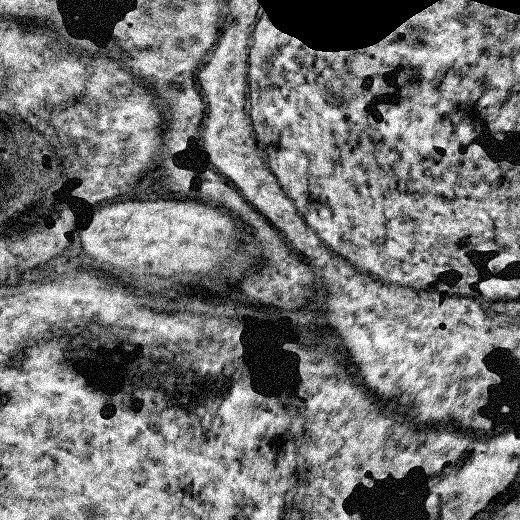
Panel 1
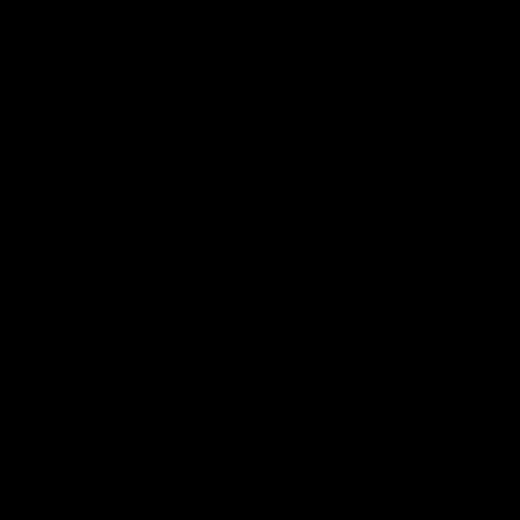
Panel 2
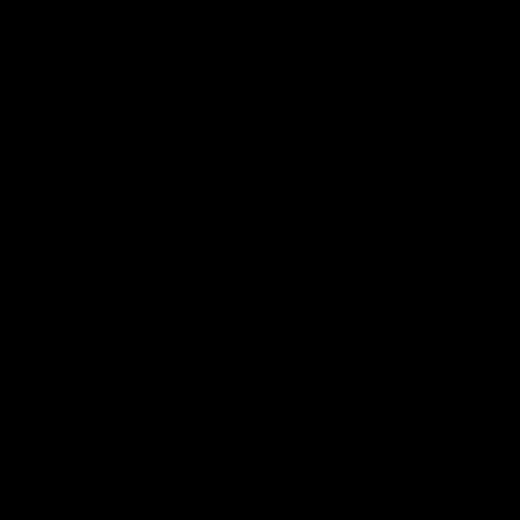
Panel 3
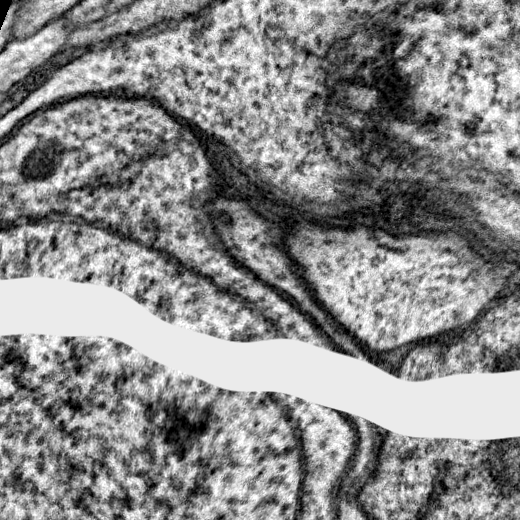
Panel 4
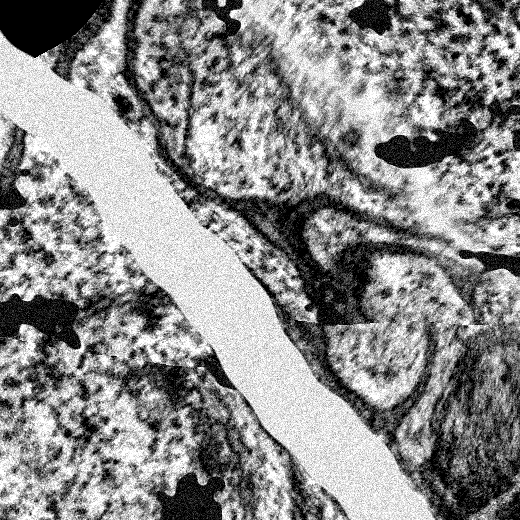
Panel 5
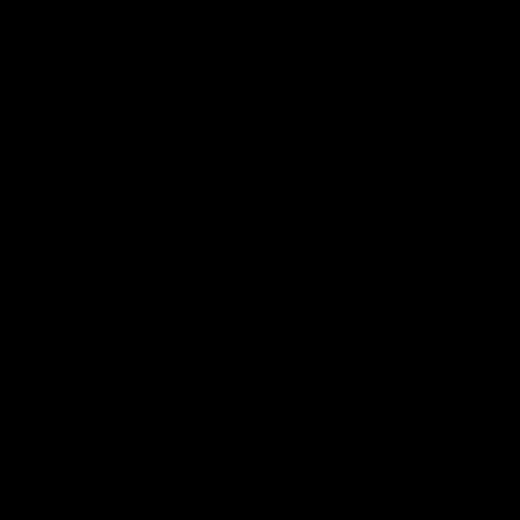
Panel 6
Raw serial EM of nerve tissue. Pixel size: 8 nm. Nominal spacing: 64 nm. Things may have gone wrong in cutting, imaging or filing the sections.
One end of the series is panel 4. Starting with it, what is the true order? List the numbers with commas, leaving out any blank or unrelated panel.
4, 5, 1

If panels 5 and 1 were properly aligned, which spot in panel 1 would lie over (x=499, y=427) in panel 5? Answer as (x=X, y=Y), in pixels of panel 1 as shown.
(x=17, y=160)

